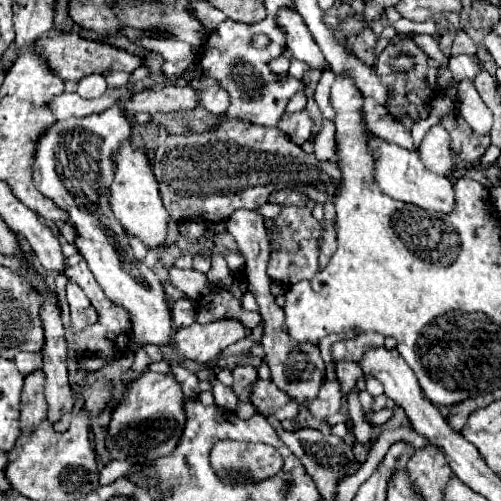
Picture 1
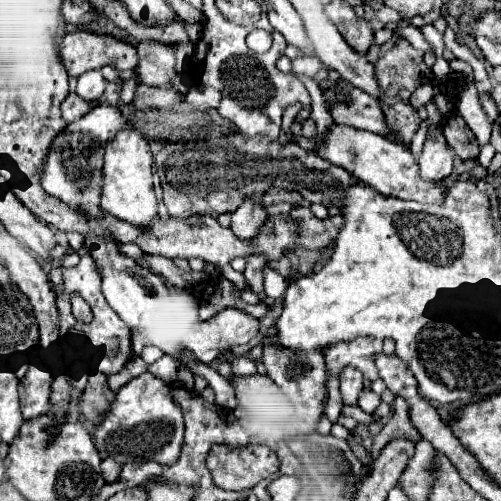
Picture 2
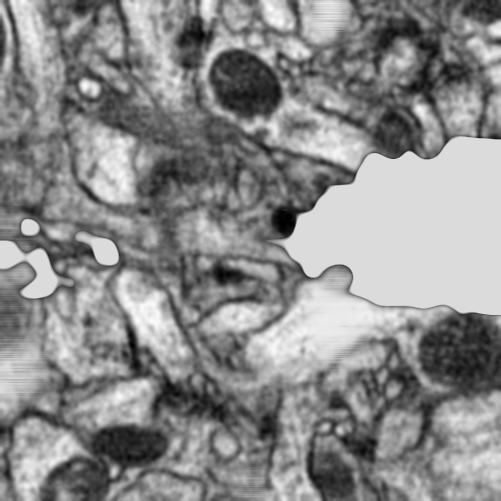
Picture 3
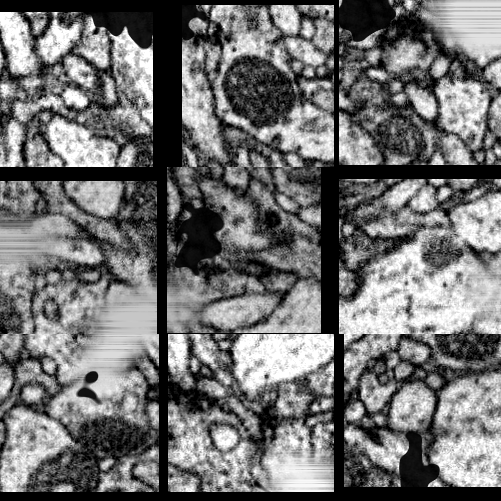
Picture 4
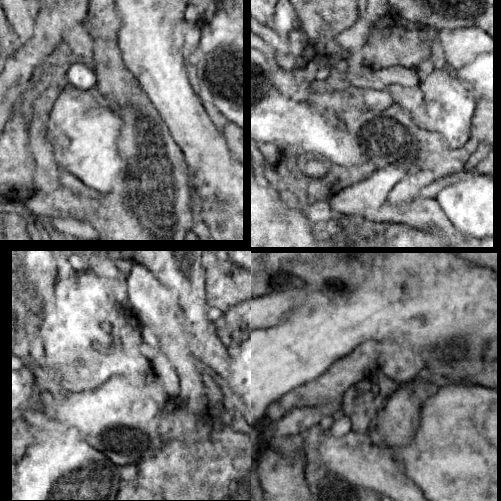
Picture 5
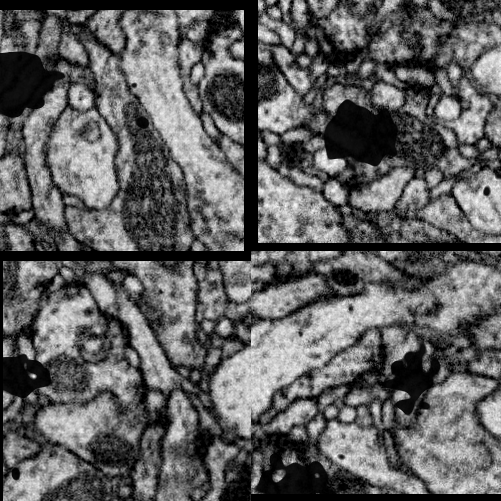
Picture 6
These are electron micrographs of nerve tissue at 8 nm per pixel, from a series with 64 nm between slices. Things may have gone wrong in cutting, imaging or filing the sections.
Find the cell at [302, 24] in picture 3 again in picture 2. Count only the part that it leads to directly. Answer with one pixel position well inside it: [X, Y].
[330, 47]

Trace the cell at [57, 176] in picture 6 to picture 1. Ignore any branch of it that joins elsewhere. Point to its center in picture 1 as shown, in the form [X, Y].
[135, 198]

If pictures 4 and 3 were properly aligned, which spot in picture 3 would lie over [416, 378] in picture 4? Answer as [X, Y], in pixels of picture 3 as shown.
[406, 393]

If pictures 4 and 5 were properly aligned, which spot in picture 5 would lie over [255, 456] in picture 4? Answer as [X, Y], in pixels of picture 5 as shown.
[251, 468]

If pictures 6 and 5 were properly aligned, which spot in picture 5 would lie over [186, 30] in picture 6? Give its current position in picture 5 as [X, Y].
[185, 9]

